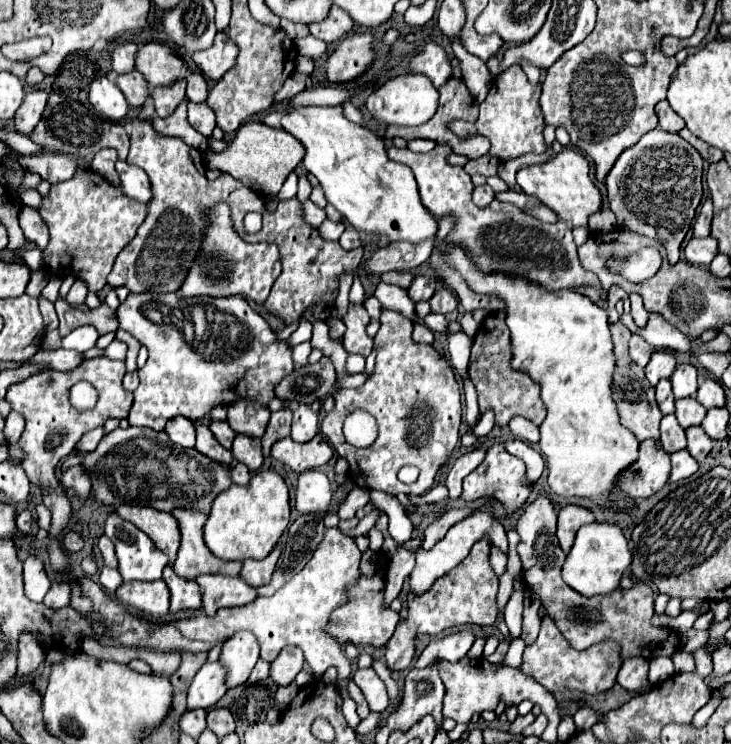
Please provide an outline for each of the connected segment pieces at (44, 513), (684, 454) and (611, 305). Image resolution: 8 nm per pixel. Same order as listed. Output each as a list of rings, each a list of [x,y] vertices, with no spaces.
[[[38,502],[38,504],[36,504],[36,512],[38,512],[38,526],[44,528],[44,530],[48,530],[48,528],[52,526],[52,518],[50,518],[48,508],[46,508],[42,502]]]
[[[680,450],[672,454],[672,474],[670,474],[672,482],[692,476],[696,470],[698,470],[698,462],[690,456],[688,450]]]
[[[612,286],[611,289],[608,292],[608,307],[607,307],[607,312],[608,312],[608,322],[609,323],[614,323],[619,320],[619,316],[617,315],[617,311],[615,309],[615,305],[619,300],[622,300],[624,303],[624,312],[625,313],[630,313],[631,310],[631,303],[629,299],[628,293],[626,293],[623,289],[617,287],[617,286]]]

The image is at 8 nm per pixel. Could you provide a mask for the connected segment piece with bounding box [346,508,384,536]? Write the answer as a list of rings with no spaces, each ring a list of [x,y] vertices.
[[[372,508],[362,520],[360,520],[360,524],[358,524],[358,528],[354,530],[354,532],[346,532],[346,534],[350,534],[350,536],[360,536],[360,534],[368,534],[368,530],[376,524],[376,520],[382,516],[384,512],[380,510],[380,508]]]

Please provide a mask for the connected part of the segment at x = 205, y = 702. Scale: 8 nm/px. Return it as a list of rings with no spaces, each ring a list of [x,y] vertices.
[[[204,664],[189,686],[188,710],[211,708],[224,692],[224,668],[220,664]]]

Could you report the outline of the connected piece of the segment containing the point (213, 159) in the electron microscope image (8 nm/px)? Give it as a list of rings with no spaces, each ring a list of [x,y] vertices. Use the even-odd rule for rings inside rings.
[[[246,122],[236,132],[236,138],[228,144],[224,152],[206,154],[208,168],[218,168],[230,176],[234,176],[244,186],[258,190],[260,194],[274,196],[280,192],[286,176],[302,162],[306,150],[300,140],[282,128],[270,128],[262,122]]]

